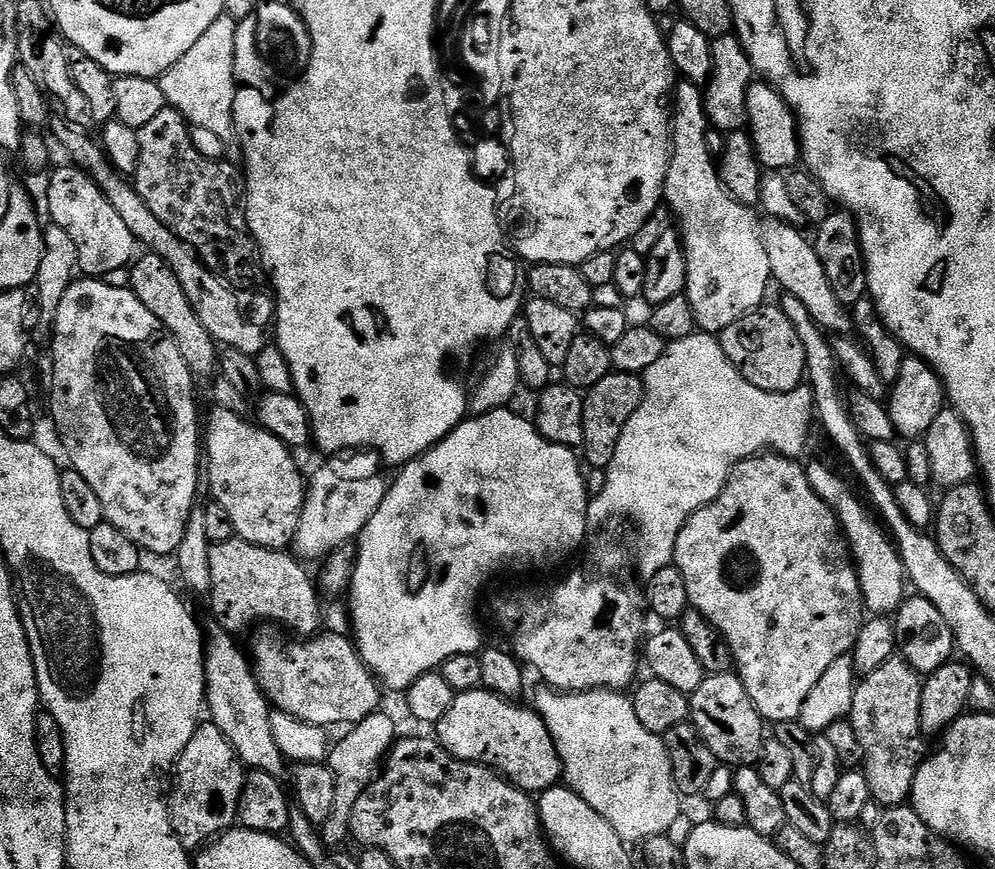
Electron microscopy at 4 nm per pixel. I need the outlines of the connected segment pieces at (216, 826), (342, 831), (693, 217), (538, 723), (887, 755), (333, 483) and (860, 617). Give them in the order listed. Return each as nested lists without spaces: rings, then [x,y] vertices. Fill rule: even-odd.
[[[201,723],[174,765],[176,789],[170,792],[172,833],[183,848],[203,849],[209,841],[237,823],[245,775],[246,769],[234,746],[226,742],[226,734],[222,734],[214,723]]]
[[[384,710],[370,714],[362,722],[351,725],[345,732],[348,733],[337,744],[335,741],[331,745],[326,761],[336,779],[334,810],[330,814],[330,818],[326,818],[326,822],[322,825],[323,835],[329,845],[340,844],[344,839],[346,841],[349,839],[348,817],[354,810],[354,802],[358,802],[358,798],[364,793],[365,788],[372,783],[382,761],[391,752],[393,744],[398,739],[396,724],[384,713]]]
[[[684,82],[677,87],[674,93],[674,119],[672,121],[672,161],[668,167],[668,177],[664,183],[664,200],[666,204],[672,207],[674,215],[680,219],[679,231],[682,233],[682,243],[684,245],[684,253],[688,256],[688,286],[686,295],[690,306],[694,306],[694,314],[696,315],[696,327],[701,332],[709,334],[719,334],[723,332],[726,326],[730,326],[734,322],[738,322],[738,318],[742,318],[748,312],[754,312],[757,308],[765,303],[764,295],[768,292],[768,284],[773,283],[772,271],[770,270],[770,258],[766,254],[766,246],[761,229],[756,229],[756,216],[751,207],[747,204],[739,204],[732,195],[730,195],[724,184],[720,181],[717,161],[714,159],[713,145],[710,143],[710,125],[708,122],[708,112],[704,109],[704,92],[701,85],[691,82]]]
[[[483,687],[458,692],[450,710],[434,726],[435,739],[452,756],[483,764],[499,772],[508,783],[529,794],[539,794],[561,783],[562,769],[554,738],[531,707],[519,708],[516,702],[489,692]]]
[[[893,658],[878,666],[878,670],[867,673],[857,683],[852,715],[850,717],[858,742],[864,751],[862,771],[866,782],[870,782],[870,794],[873,801],[885,809],[903,805],[911,797],[914,778],[920,769],[920,761],[925,755],[924,740],[920,730],[920,699],[922,698],[922,676],[911,668],[907,660]]]
[[[332,468],[318,469],[306,484],[304,509],[296,537],[291,542],[295,555],[304,562],[320,562],[338,546],[356,540],[370,518],[378,514],[378,506],[382,506],[388,493],[388,485],[389,481],[380,476],[343,476]]]
[[[761,454],[752,456],[740,464],[732,465],[732,471],[728,473],[728,481],[720,497],[707,504],[705,508],[699,508],[685,522],[684,529],[678,534],[674,557],[674,567],[680,571],[682,578],[686,578],[689,605],[701,612],[723,634],[724,641],[732,651],[739,678],[746,686],[746,694],[750,694],[754,706],[765,721],[776,724],[799,721],[802,702],[806,702],[806,694],[814,690],[818,678],[826,674],[826,669],[832,663],[838,662],[838,658],[851,653],[866,619],[864,595],[860,589],[860,575],[854,567],[852,554],[847,540],[844,539],[840,522],[832,513],[832,507],[810,486],[810,478],[805,465],[803,463],[800,465],[800,463],[799,459],[790,456]]]

